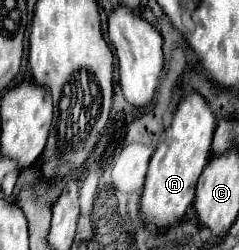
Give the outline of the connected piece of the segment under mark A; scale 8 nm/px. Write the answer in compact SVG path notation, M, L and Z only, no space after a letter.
M201 94L185 96L173 116L171 126L165 130L165 140L159 142L145 180L141 196L141 212L145 224L155 228L169 228L185 216L187 208L193 204L197 178L201 176L205 164L211 156L211 138L215 132L215 116Z

